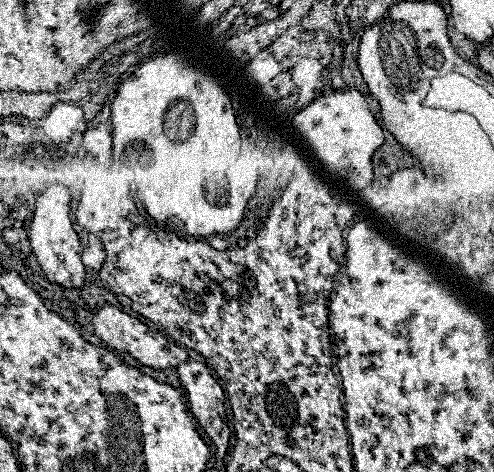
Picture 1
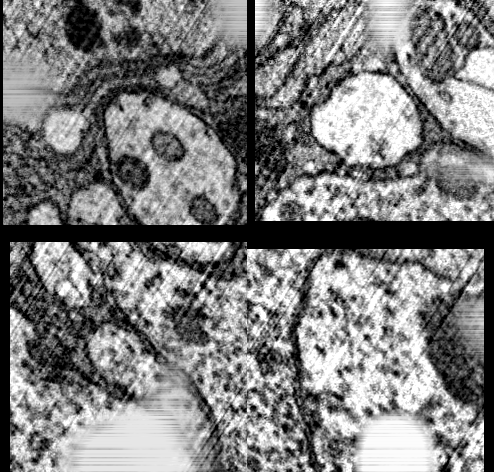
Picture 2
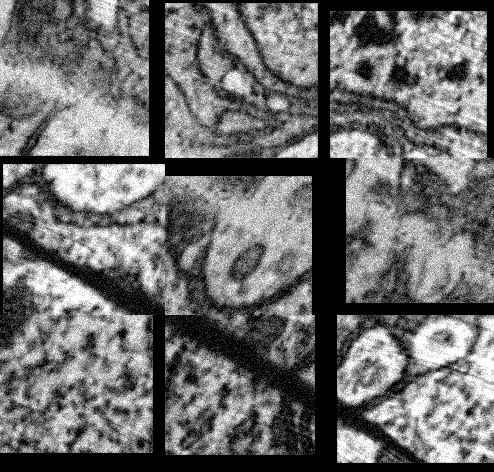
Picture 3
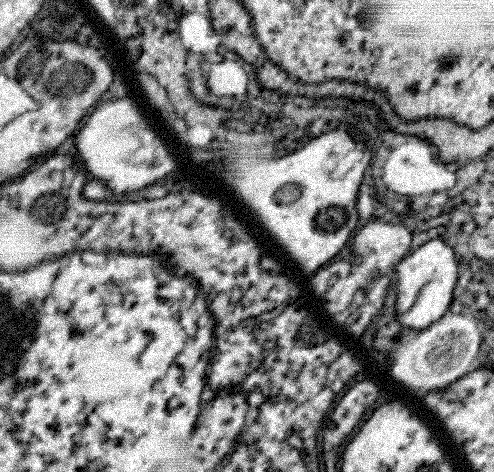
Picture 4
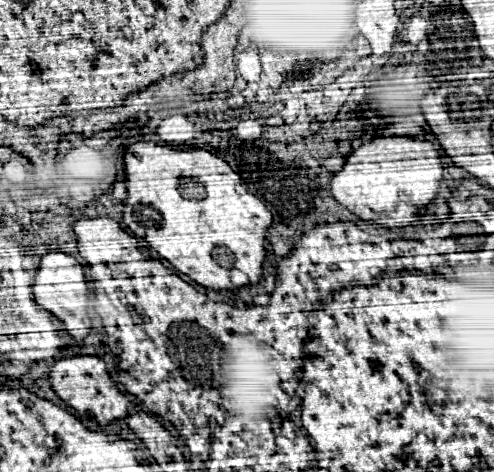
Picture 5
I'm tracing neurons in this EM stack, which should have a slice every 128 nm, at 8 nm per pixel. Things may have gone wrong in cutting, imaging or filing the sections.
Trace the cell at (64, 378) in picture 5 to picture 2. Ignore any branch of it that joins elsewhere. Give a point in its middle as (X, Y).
(121, 356)

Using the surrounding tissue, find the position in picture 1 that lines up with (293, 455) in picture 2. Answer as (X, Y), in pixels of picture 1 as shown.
(323, 429)

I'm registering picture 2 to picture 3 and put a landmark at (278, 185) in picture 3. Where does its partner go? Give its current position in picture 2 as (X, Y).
(204, 142)

